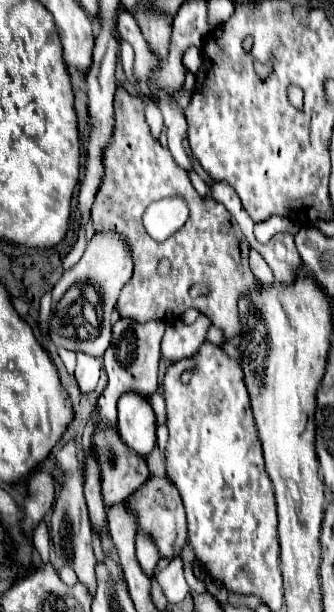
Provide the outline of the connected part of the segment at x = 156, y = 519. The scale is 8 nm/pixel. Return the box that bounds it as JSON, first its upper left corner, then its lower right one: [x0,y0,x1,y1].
[124,478,188,558]

